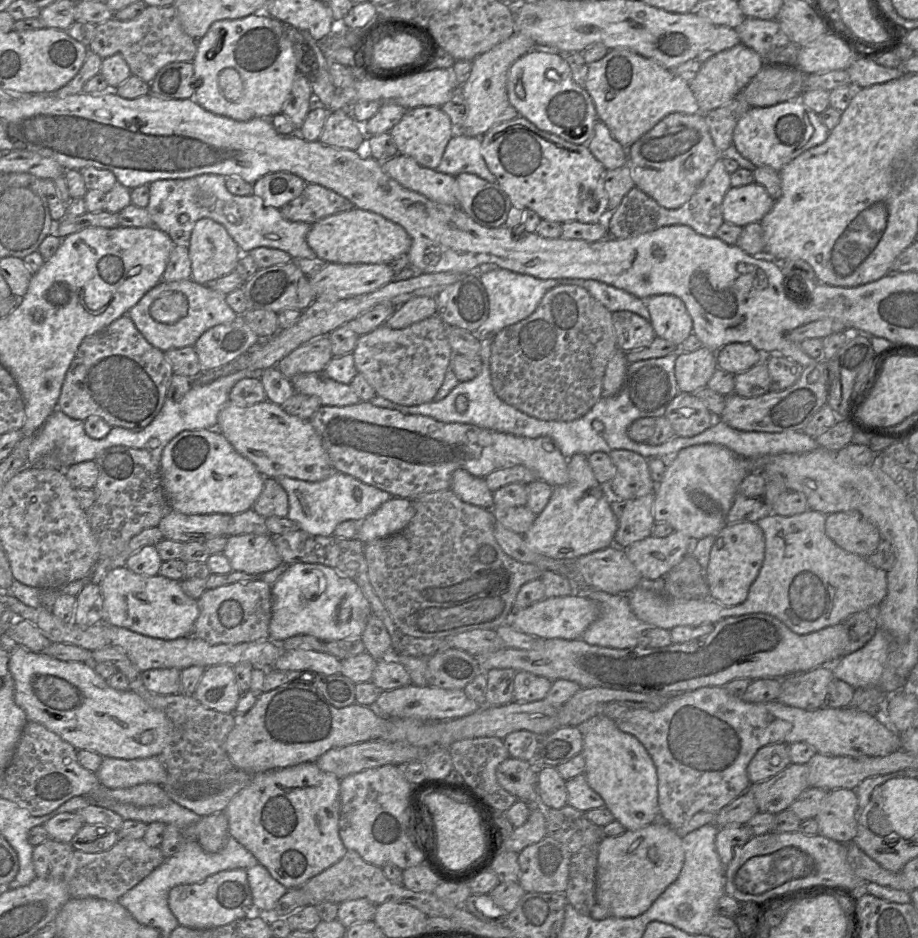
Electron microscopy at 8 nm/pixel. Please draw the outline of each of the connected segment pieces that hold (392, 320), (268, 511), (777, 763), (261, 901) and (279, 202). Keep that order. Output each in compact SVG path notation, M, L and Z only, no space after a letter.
M416 297L396 307L385 324L392 329L403 329L436 315L436 310L436 298Z
M274 477L265 479L261 495L252 508L264 518L286 517L289 511L288 494Z
M769 744L756 752L748 765L747 774L751 784L763 782L781 772L790 763L790 744Z
M261 864L245 870L254 910L262 914L271 914L278 900L288 889L275 880Z
M275 172L259 178L253 183L253 194L260 197L264 204L281 209L304 190L306 182L299 176L290 172Z

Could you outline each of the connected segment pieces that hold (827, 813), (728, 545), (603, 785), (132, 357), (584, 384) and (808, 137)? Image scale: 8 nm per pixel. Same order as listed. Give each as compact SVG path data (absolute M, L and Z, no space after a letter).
M838 788L829 791L815 817L819 834L839 843L851 843L857 833L857 808L855 790Z
M738 522L724 526L715 535L705 570L709 597L729 606L744 602L751 584L759 574L764 557L765 538L757 523Z
M599 716L583 728L585 771L589 786L605 802L605 807L626 830L638 830L660 817L656 766L642 743L622 732L616 721Z
M123 315L81 342L66 373L58 410L75 420L97 416L111 427L139 432L161 411L173 375L164 352L152 346L132 319Z
M559 285L546 292L529 317L495 336L490 354L492 386L502 401L529 416L544 421L573 421L587 414L602 397L606 367L617 349L612 312L584 288Z
M800 100L786 101L768 107L752 107L737 122L732 145L756 167L770 167L779 172L804 151L822 144L829 130L819 115Z

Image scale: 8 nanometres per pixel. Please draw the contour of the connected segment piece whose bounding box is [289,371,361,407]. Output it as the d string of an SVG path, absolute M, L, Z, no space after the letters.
M324 371L297 374L289 379L295 389L309 396L316 396L321 406L349 406L361 401L350 384L328 377Z

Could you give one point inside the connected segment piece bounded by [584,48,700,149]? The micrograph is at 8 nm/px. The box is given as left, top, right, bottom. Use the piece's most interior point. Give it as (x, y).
(631, 94)

